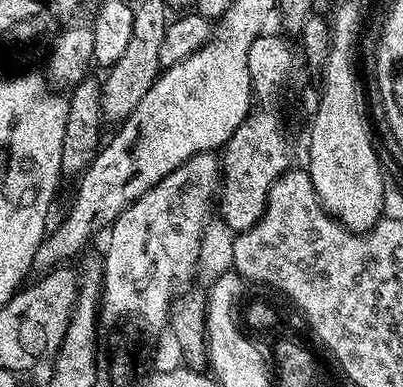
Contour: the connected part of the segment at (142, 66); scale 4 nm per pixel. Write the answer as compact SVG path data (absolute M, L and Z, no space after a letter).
M138 18L138 26L132 24L132 40L128 40L128 48L124 48L124 56L116 60L114 66L109 67L110 74L104 78L102 86L102 113L107 119L129 117L138 109L138 105L144 100L144 96L152 88L152 84L158 79L160 67L158 61L163 61L163 46L165 44L165 32L168 18Z

